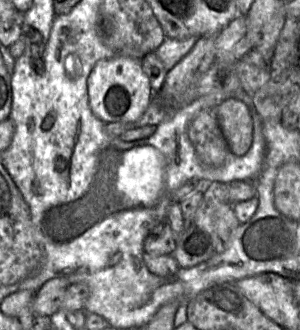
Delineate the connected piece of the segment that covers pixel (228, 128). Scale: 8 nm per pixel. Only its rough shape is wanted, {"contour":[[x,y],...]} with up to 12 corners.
{"contour":[[241,100],[216,108],[232,154],[252,144],[253,119]]}

